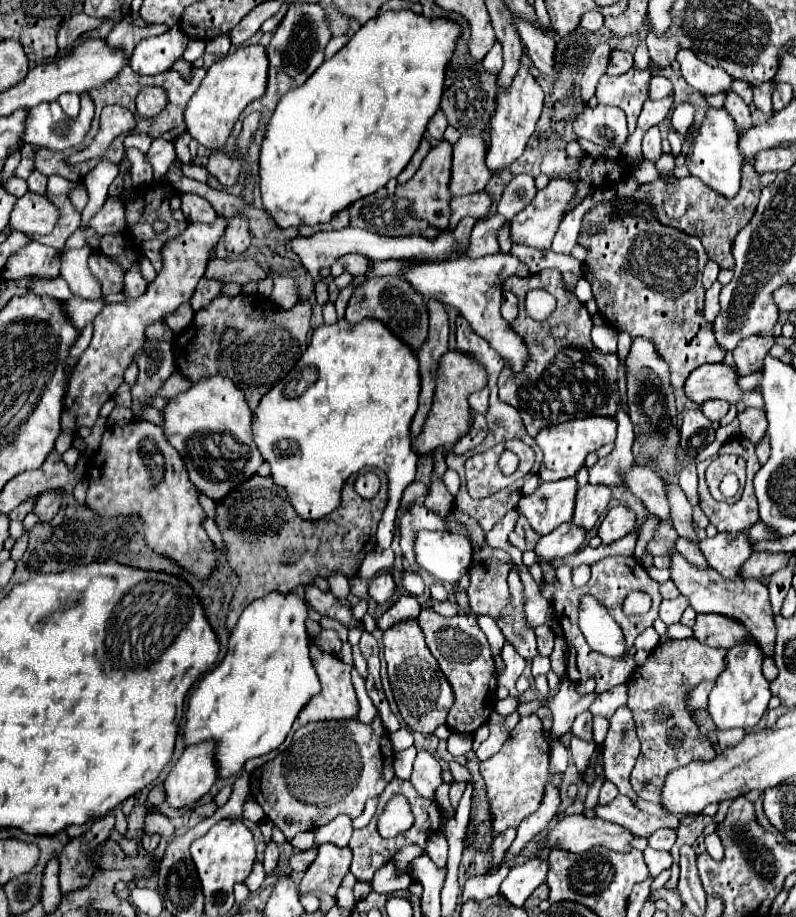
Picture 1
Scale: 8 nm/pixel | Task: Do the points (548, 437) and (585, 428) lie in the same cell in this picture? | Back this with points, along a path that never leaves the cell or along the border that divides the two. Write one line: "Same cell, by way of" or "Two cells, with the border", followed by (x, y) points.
Same cell, by way of (568, 439)

